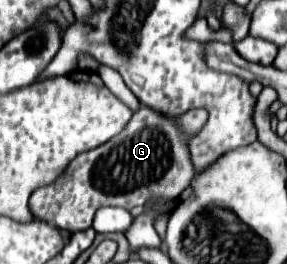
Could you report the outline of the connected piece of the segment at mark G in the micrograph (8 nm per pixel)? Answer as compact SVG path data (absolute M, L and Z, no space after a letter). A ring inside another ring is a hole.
M140 108L128 126L110 142L78 154L52 184L38 188L32 196L32 214L56 228L70 232L88 230L94 214L102 206L120 206L132 210L154 198L176 200L190 186L194 166L188 156L188 134L206 124L204 110L192 110L180 120L168 120L150 108Z

